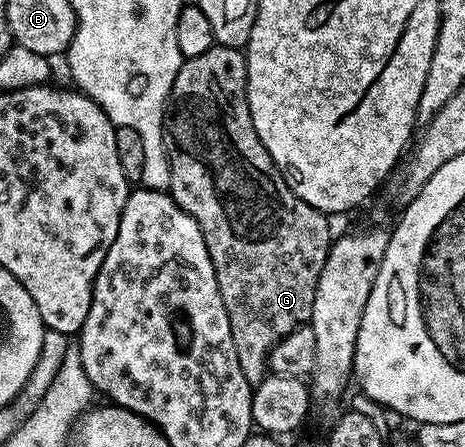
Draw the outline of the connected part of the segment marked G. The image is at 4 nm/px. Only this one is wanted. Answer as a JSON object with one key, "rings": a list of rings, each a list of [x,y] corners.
{"rings":[[[214,44],[210,47],[210,51],[202,51],[202,55],[187,58],[174,79],[174,87],[168,96],[166,113],[170,119],[165,120],[164,123],[164,142],[166,143],[166,155],[168,156],[170,171],[172,172],[168,189],[170,190],[171,197],[178,203],[178,207],[182,207],[182,211],[186,211],[186,215],[190,215],[194,219],[194,223],[198,223],[198,227],[202,231],[202,239],[206,239],[206,251],[210,251],[210,259],[214,263],[214,275],[218,279],[218,291],[222,295],[222,303],[226,307],[226,315],[230,319],[230,335],[234,339],[234,351],[238,355],[238,367],[242,367],[242,375],[246,375],[249,385],[255,387],[259,385],[263,377],[269,372],[268,357],[272,354],[272,350],[276,348],[280,340],[286,335],[293,333],[295,329],[299,329],[301,325],[307,323],[310,319],[312,308],[314,307],[314,291],[318,291],[318,275],[322,275],[322,267],[326,263],[328,253],[332,249],[334,232],[332,233],[331,227],[328,226],[329,218],[325,214],[319,213],[317,209],[310,207],[310,203],[298,199],[298,195],[294,195],[294,191],[290,191],[290,187],[286,183],[286,179],[278,171],[274,159],[270,159],[270,151],[266,151],[266,147],[262,147],[262,139],[258,139],[258,131],[254,131],[254,119],[250,119],[250,107],[248,106],[248,58],[241,50]]]}

